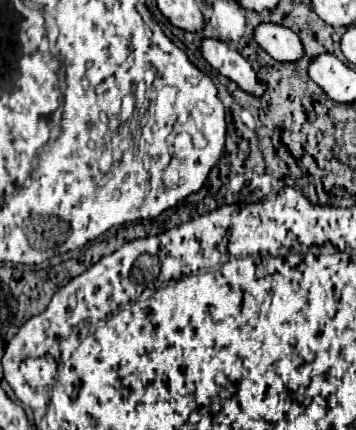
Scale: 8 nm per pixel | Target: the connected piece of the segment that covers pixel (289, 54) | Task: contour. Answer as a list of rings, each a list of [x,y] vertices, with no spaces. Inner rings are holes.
[[[262,22],[254,28],[254,40],[278,62],[296,62],[302,56],[300,38],[286,26]]]

